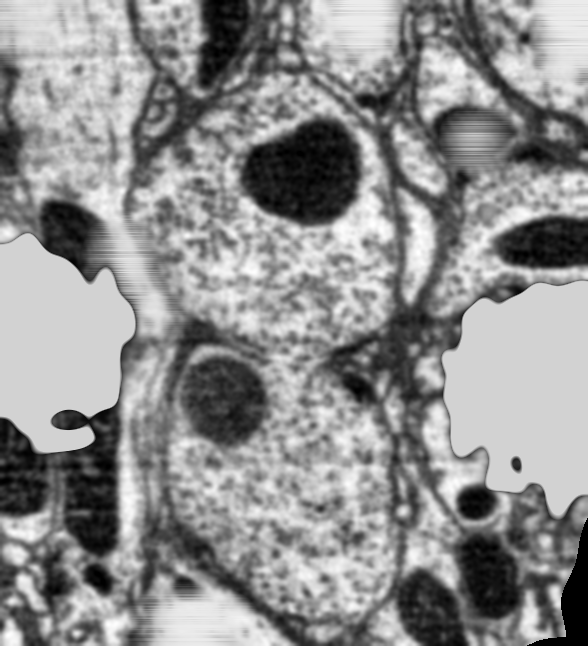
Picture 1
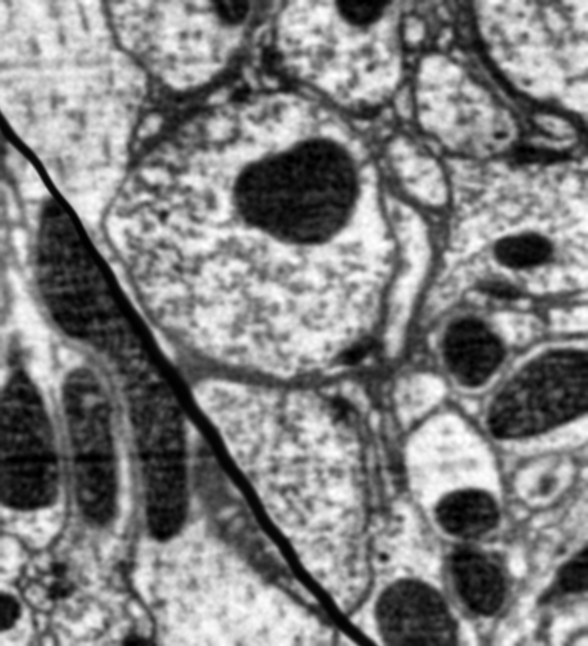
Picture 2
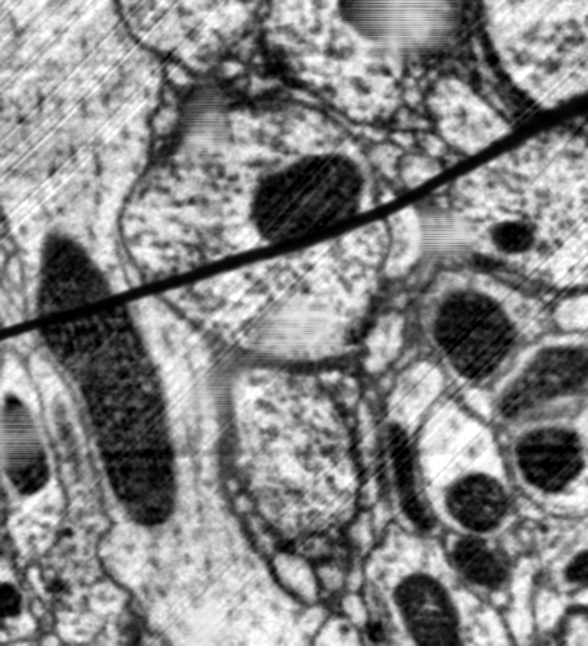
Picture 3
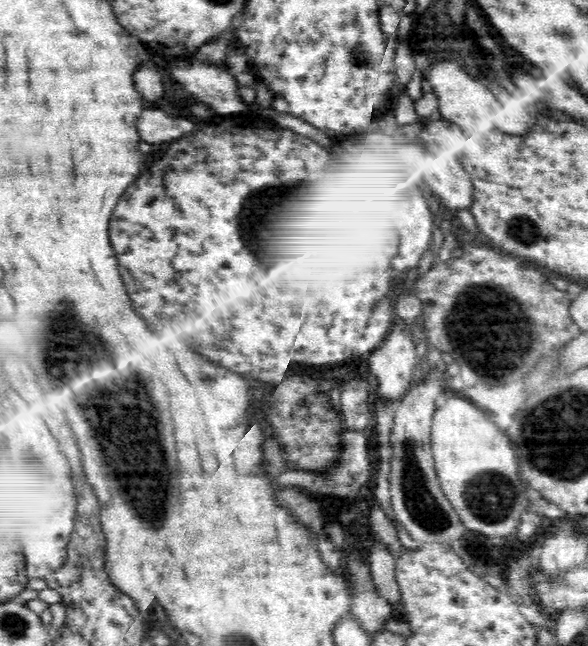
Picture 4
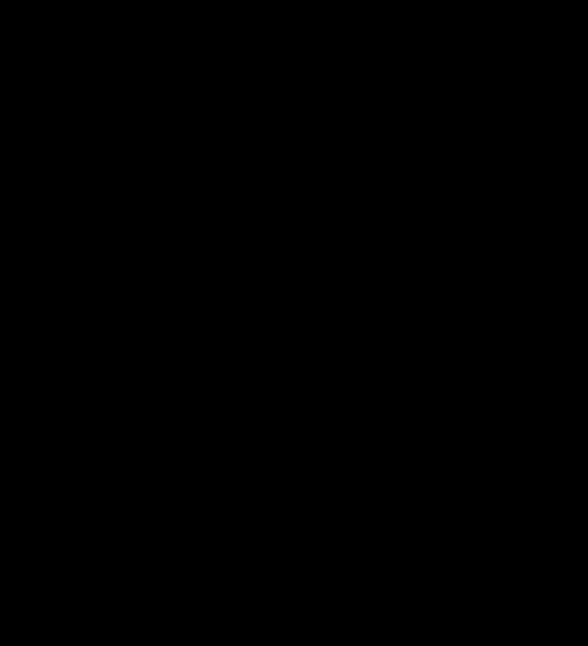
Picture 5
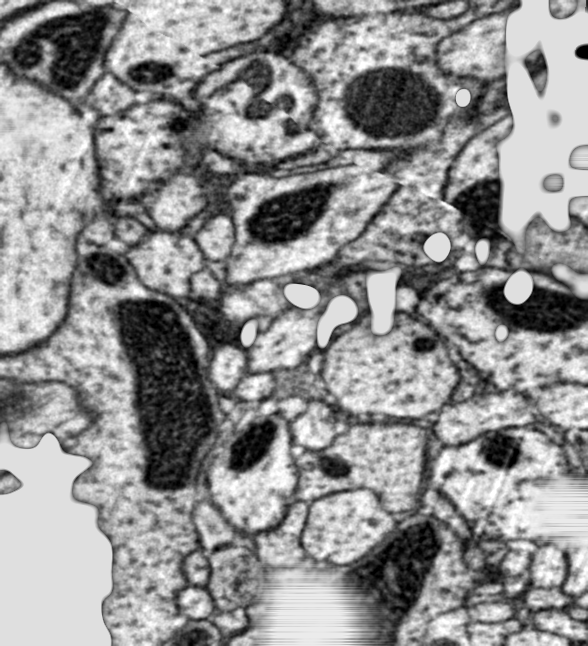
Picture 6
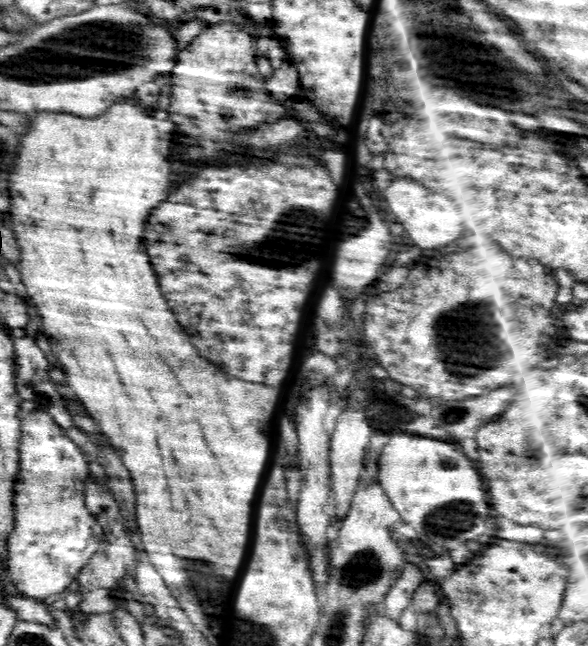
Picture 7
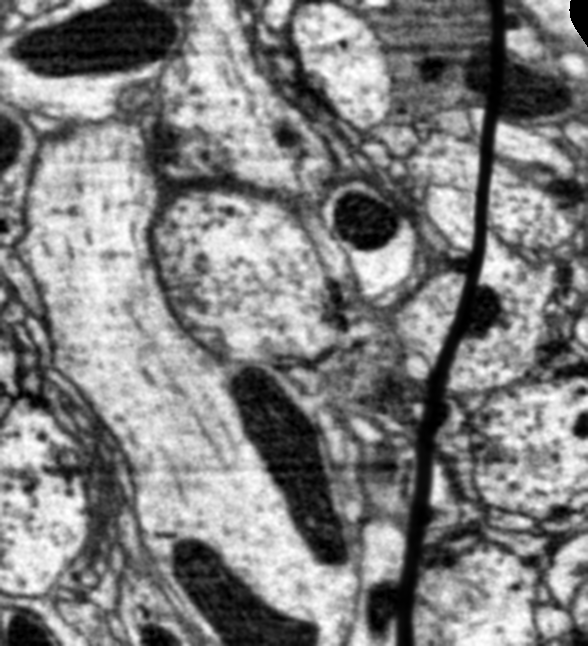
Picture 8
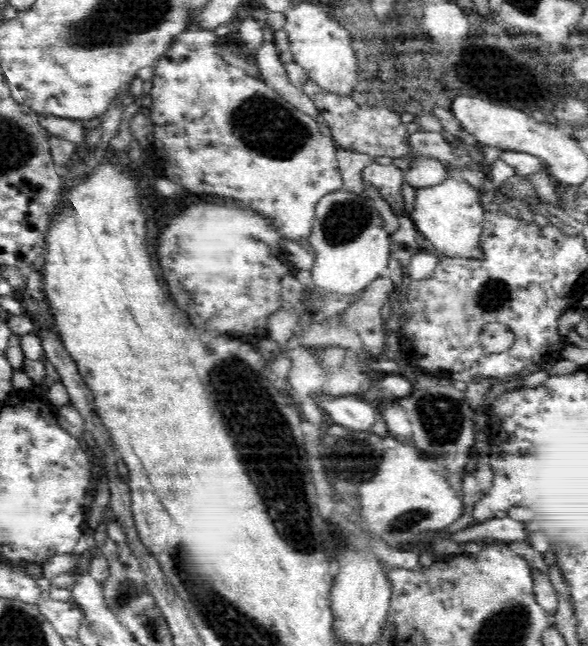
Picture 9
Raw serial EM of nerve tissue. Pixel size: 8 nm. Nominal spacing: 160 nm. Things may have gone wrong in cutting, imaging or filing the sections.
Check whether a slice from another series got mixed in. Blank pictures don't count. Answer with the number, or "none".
6

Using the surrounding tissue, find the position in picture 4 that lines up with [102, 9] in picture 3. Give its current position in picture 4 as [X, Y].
[87, 16]

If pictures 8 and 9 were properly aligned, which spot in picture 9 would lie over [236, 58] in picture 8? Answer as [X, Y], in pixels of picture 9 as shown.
[221, 49]

